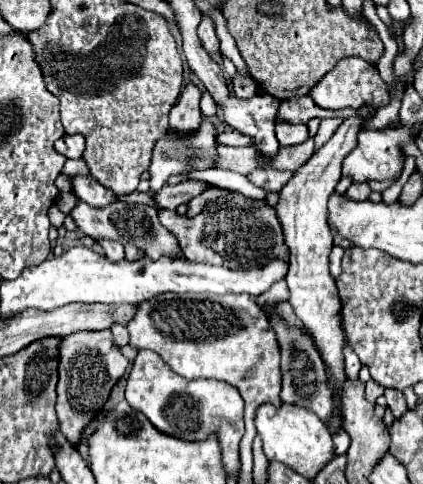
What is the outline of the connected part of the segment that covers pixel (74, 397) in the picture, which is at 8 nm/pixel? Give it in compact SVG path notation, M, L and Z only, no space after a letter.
M78 331L62 337L60 363L58 363L58 401L56 417L60 421L60 431L70 443L78 443L80 431L90 423L90 419L102 411L110 389L124 375L128 359L122 355L120 347L114 343L112 331Z

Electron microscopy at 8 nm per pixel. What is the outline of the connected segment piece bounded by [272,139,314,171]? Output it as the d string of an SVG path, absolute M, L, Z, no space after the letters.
M308 139L296 147L284 147L284 149L280 149L280 153L272 161L272 165L274 165L274 169L288 169L288 171L300 169L300 165L310 159L312 151L314 151L314 139Z

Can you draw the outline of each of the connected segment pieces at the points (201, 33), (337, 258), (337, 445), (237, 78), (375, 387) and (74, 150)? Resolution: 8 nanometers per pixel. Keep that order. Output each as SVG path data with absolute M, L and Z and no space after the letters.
M202 17L200 25L198 25L198 37L202 47L206 49L206 53L216 53L220 49L220 41L216 37L216 29L214 29L214 21L210 17Z
M334 247L332 253L330 253L330 273L332 273L332 277L340 277L340 273L342 273L342 255L344 255L342 247Z
M338 429L334 435L332 435L332 441L334 441L334 451L336 455L342 455L348 451L348 445L350 445L350 437L344 429Z
M236 73L236 75L232 77L232 91L234 91L236 97L248 99L248 97L254 97L254 95L256 95L258 85L256 85L256 81L254 81L250 75L246 75L246 73Z
M370 380L366 383L365 395L369 402L375 403L376 399L383 395L384 388L377 384L374 380Z
M64 135L54 143L54 149L68 159L80 159L84 153L84 137L82 135Z

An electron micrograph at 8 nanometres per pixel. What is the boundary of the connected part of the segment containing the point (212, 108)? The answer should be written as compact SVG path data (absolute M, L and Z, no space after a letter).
M204 93L204 95L202 95L202 99L200 99L200 111L202 111L204 117L214 117L214 115L216 115L218 107L216 107L214 99L210 97L210 93Z

